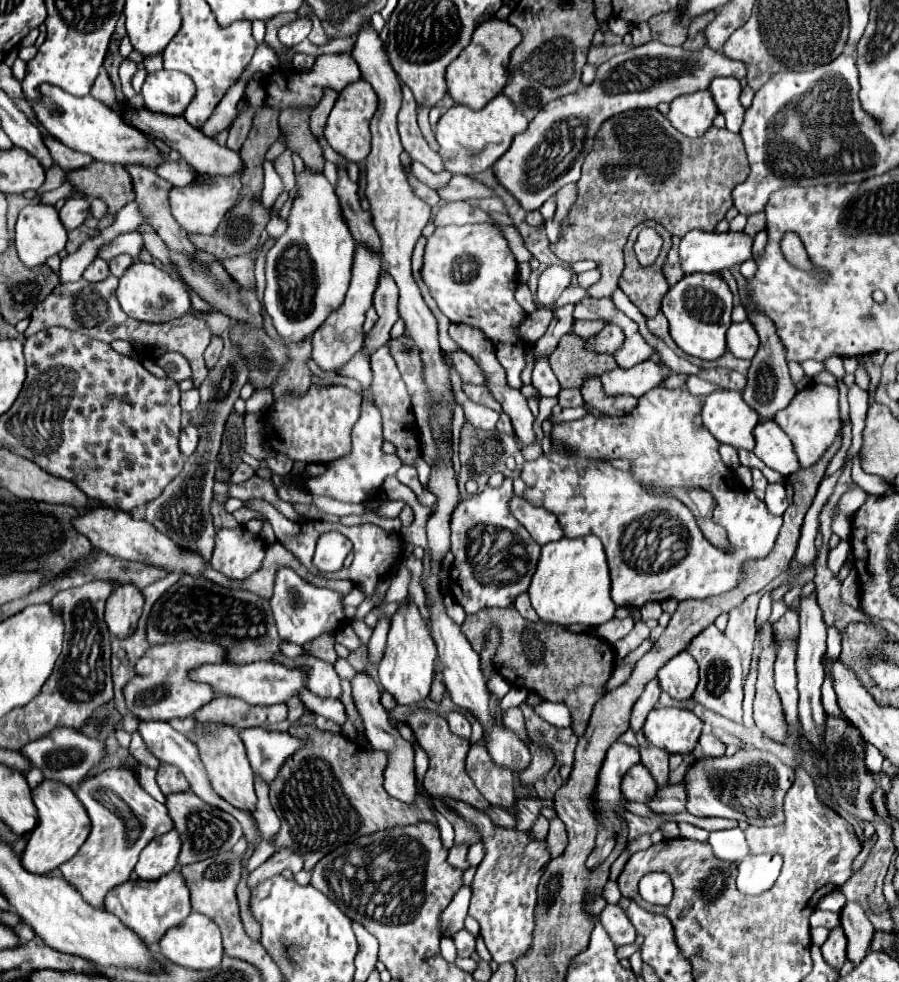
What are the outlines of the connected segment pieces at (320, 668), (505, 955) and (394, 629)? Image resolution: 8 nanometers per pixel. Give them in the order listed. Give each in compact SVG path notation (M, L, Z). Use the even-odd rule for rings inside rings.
M282 653L276 655L274 661L288 663L290 667L302 667L308 671L308 691L320 695L320 697L336 697L340 699L340 677L336 675L334 667L326 661L320 661L312 655L304 655L298 659L288 659Z
M440 797L446 809L470 821L480 833L480 841L484 843L484 859L476 869L474 881L470 883L472 901L468 915L474 917L480 925L480 935L492 953L496 963L514 963L524 957L532 947L534 935L534 909L538 903L538 881L544 867L552 861L546 839L532 837L530 831L518 831L516 827L500 827L496 825L488 813L470 807L464 801L454 801Z
M406 599L404 603L400 603L398 611L390 619L388 643L386 643L384 659L380 661L380 669L378 669L380 683L402 705L420 701L430 693L430 685L434 679L434 661L436 661L436 645L432 643L428 625L422 619L418 607L410 599Z

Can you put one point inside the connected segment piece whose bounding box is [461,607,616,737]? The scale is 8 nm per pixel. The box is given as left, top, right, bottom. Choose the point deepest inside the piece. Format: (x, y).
(563, 667)

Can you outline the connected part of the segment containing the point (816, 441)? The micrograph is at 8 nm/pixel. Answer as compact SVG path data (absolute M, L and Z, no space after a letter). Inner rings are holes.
M820 383L806 385L784 411L776 413L774 419L784 433L794 433L794 451L800 459L800 469L814 465L824 451L832 445L838 429L840 429L840 407L838 407L838 387L828 387Z

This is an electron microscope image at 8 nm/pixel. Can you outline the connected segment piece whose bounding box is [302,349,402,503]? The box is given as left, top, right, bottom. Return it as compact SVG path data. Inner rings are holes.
M360 349L336 373L342 377L356 379L362 385L360 417L352 429L352 451L336 461L326 463L326 469L320 475L304 479L302 485L312 495L324 495L324 497L338 499L344 503L366 503L378 495L384 479L388 475L394 475L402 467L402 459L398 459L396 453L388 455L382 451L382 443L384 443L384 439L382 439L382 415L380 415L378 407L374 407L374 399L372 399L372 391L370 391L372 371L370 371L370 355L366 353L366 349Z

